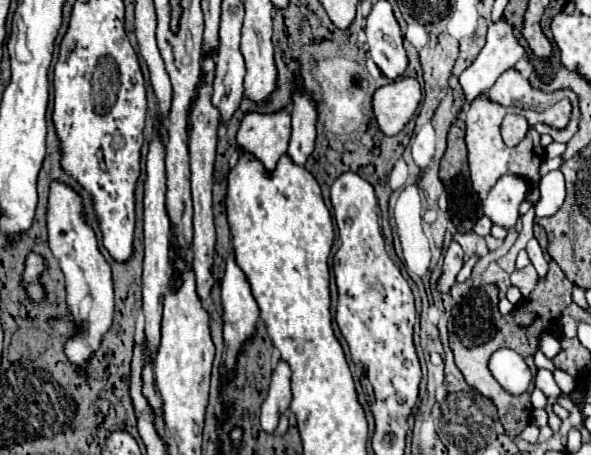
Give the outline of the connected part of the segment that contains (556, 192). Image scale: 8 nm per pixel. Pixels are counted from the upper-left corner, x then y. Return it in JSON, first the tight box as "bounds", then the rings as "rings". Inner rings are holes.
{"bounds":[535,170,565,216],"rings":[[[553,170],[553,172],[547,172],[543,178],[541,178],[541,200],[539,204],[535,206],[535,212],[537,216],[553,216],[563,200],[565,200],[565,178],[563,178],[563,172],[561,170]]]}

